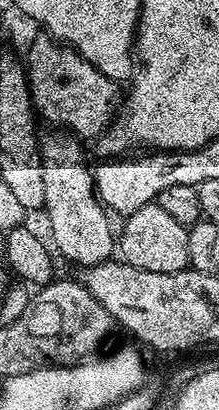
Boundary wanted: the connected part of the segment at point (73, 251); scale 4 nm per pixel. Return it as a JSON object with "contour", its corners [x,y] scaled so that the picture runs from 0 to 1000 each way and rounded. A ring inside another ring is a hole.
{"contour":[[[256,327],[274,329],[219,329],[205,339],[196,332],[183,349],[183,410],[210,451],[196,522],[219,524],[219,554],[237,561],[233,600],[365,656],[498,639],[521,622],[521,554],[511,563],[498,517],[438,473],[425,410],[384,400],[384,368],[352,332]]]}

